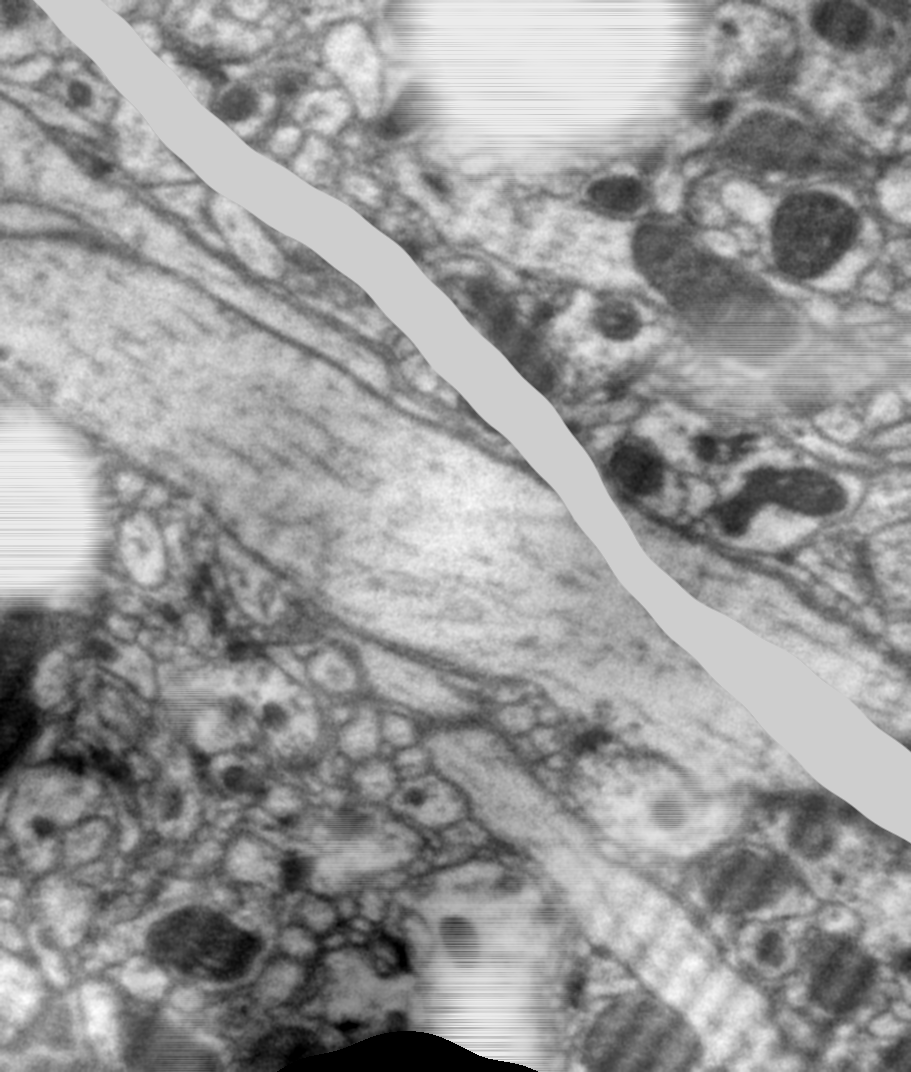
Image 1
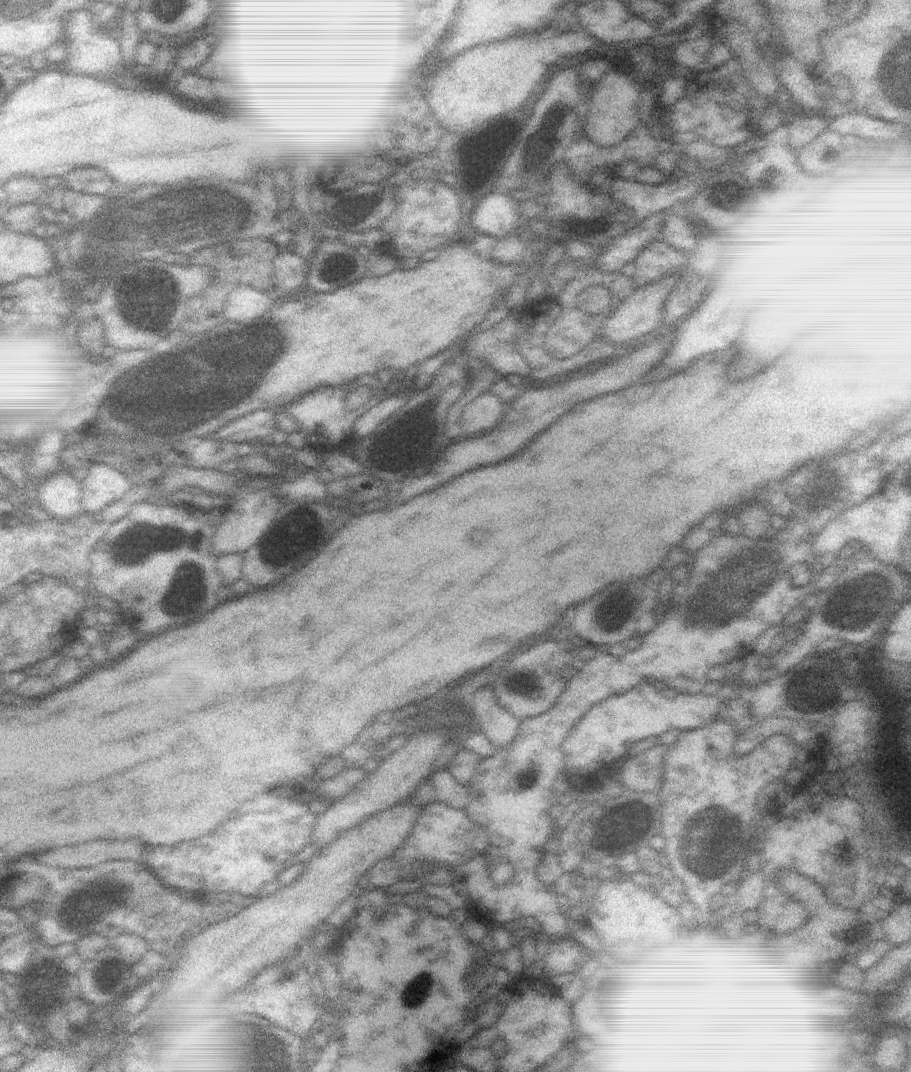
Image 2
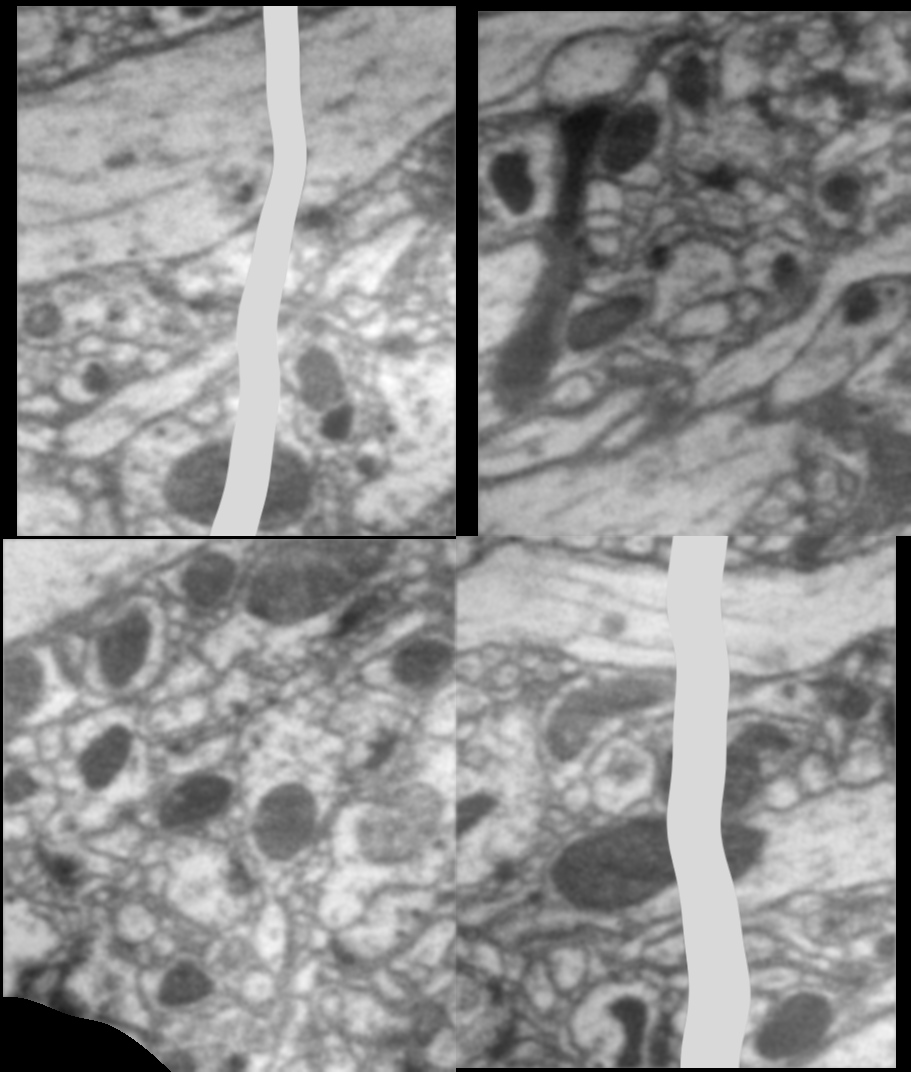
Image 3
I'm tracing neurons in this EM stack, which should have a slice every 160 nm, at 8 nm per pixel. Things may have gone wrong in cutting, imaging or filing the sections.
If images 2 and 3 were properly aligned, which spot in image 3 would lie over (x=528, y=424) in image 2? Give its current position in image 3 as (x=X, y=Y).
(x=615, y=400)

